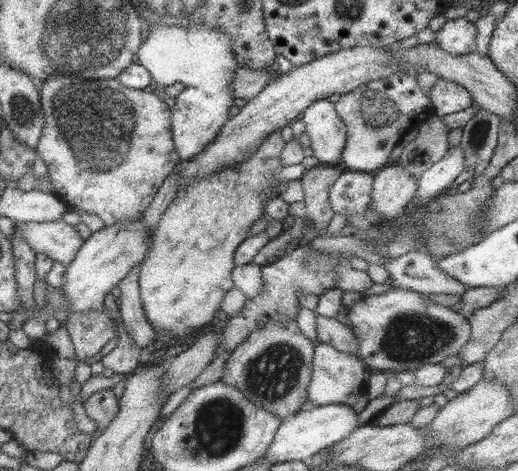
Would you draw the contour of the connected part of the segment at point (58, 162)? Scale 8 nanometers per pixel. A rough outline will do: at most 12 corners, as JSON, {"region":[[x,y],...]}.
{"region":[[118,78],[39,88],[53,193],[106,226],[182,162],[170,107]]}

